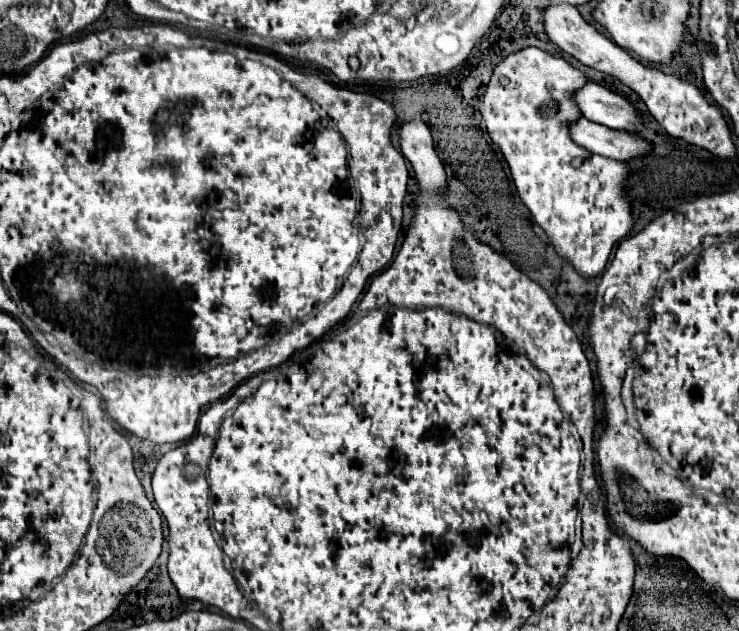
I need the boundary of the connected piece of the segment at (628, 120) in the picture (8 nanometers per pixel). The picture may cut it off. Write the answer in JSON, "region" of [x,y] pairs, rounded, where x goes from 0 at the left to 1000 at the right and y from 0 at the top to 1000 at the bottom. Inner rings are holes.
{"region":[[[794,132],[778,147],[778,160],[786,179],[811,198],[838,208],[870,204],[867,179],[840,151],[819,141],[808,132]]]}

